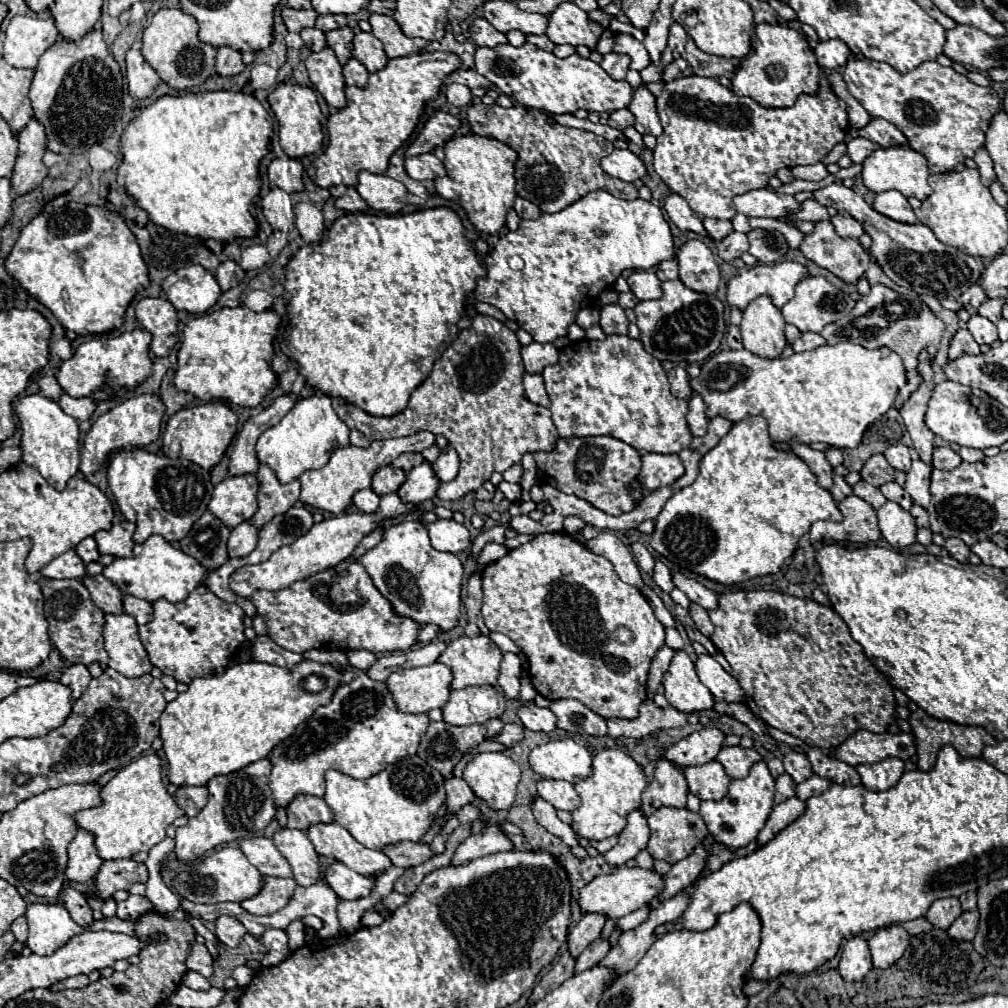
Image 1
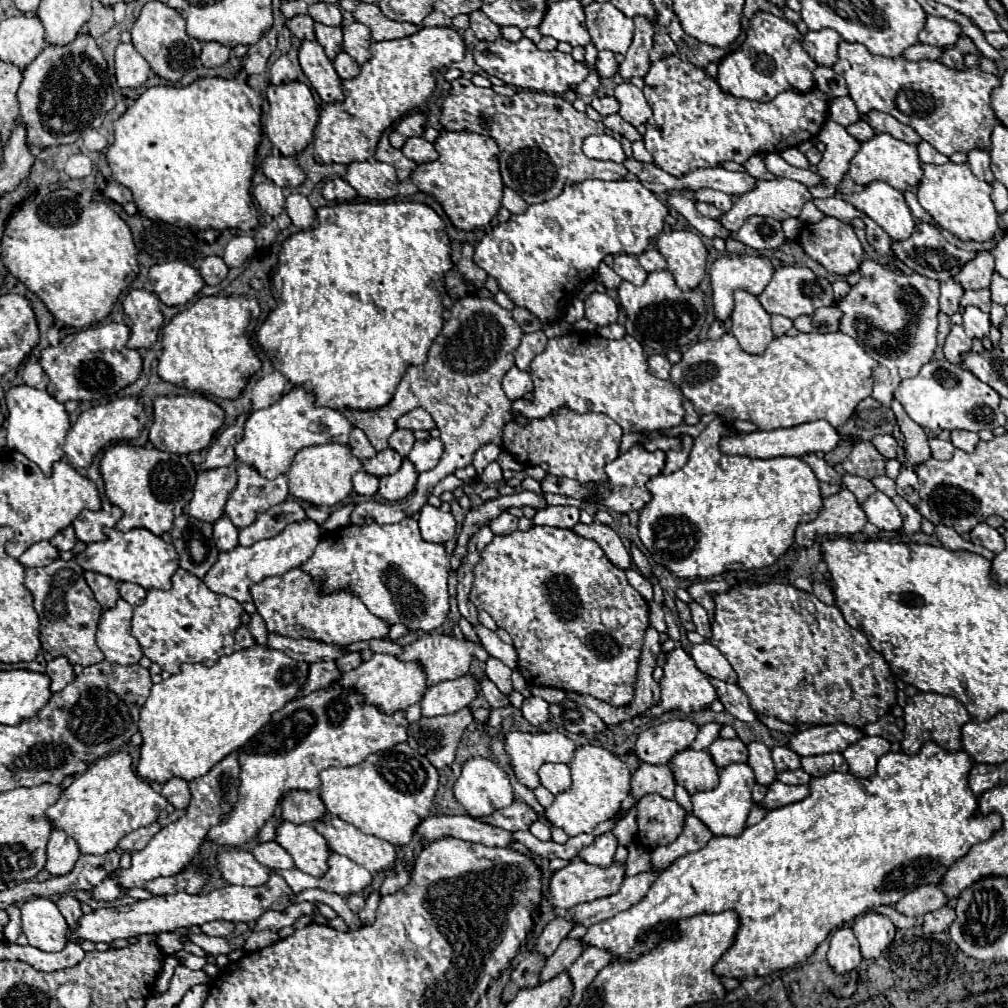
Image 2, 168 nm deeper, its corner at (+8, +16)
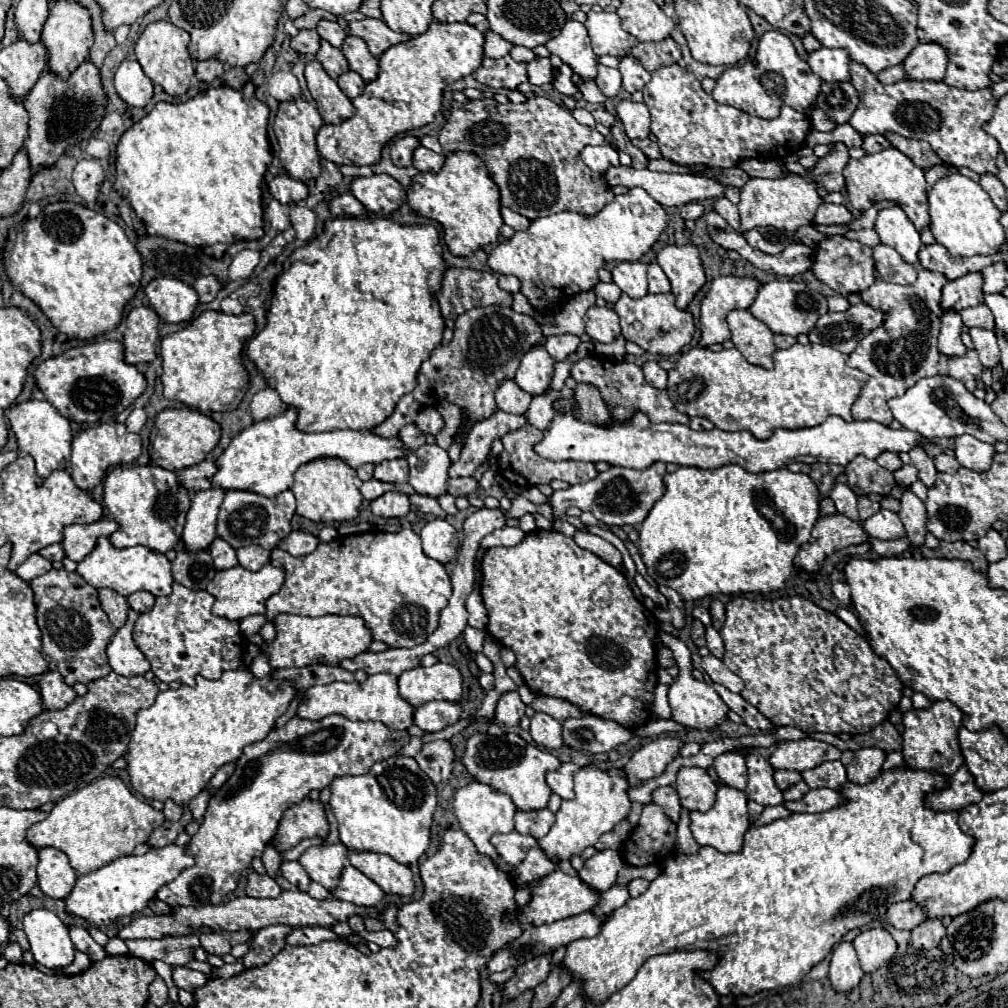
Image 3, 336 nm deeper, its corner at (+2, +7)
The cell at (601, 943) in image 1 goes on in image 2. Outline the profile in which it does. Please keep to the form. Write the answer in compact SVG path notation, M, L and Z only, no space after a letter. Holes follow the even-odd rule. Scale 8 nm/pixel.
M562 940L558 950L546 960L546 966L542 968L540 972L540 982L546 982L546 980L552 980L554 976L558 976L560 972L564 972L584 950L586 946L580 942L580 940Z

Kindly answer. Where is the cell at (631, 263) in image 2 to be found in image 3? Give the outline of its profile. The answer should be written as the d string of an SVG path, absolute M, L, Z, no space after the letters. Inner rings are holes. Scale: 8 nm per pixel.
M632 261L632 263L618 263L612 269L612 281L632 299L644 297L648 293L648 279L646 279L646 263Z

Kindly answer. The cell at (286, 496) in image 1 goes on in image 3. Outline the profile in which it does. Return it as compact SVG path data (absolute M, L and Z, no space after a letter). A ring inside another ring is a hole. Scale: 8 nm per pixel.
M230 489L224 497L222 507L220 507L216 531L234 549L244 547L244 545L252 545L252 543L262 545L264 549L272 549L292 531L294 513L296 513L296 499L290 489L282 491L276 497L264 497L264 495L258 495L252 491Z

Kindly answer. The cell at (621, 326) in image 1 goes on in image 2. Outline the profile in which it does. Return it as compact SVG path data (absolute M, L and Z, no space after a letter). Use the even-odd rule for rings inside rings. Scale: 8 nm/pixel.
M592 292L586 300L584 300L584 316L596 324L596 326L608 326L614 324L618 318L618 306L616 302L608 296L608 294L600 294L600 292Z

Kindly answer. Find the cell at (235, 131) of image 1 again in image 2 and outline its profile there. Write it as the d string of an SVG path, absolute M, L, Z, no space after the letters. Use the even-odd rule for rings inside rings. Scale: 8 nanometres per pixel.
M200 78L190 86L156 86L148 88L136 102L114 122L114 142L106 152L112 176L130 188L138 212L150 220L174 224L192 230L252 230L258 226L258 210L252 202L252 176L255 173L256 148L262 138L260 92L248 84L224 78Z

